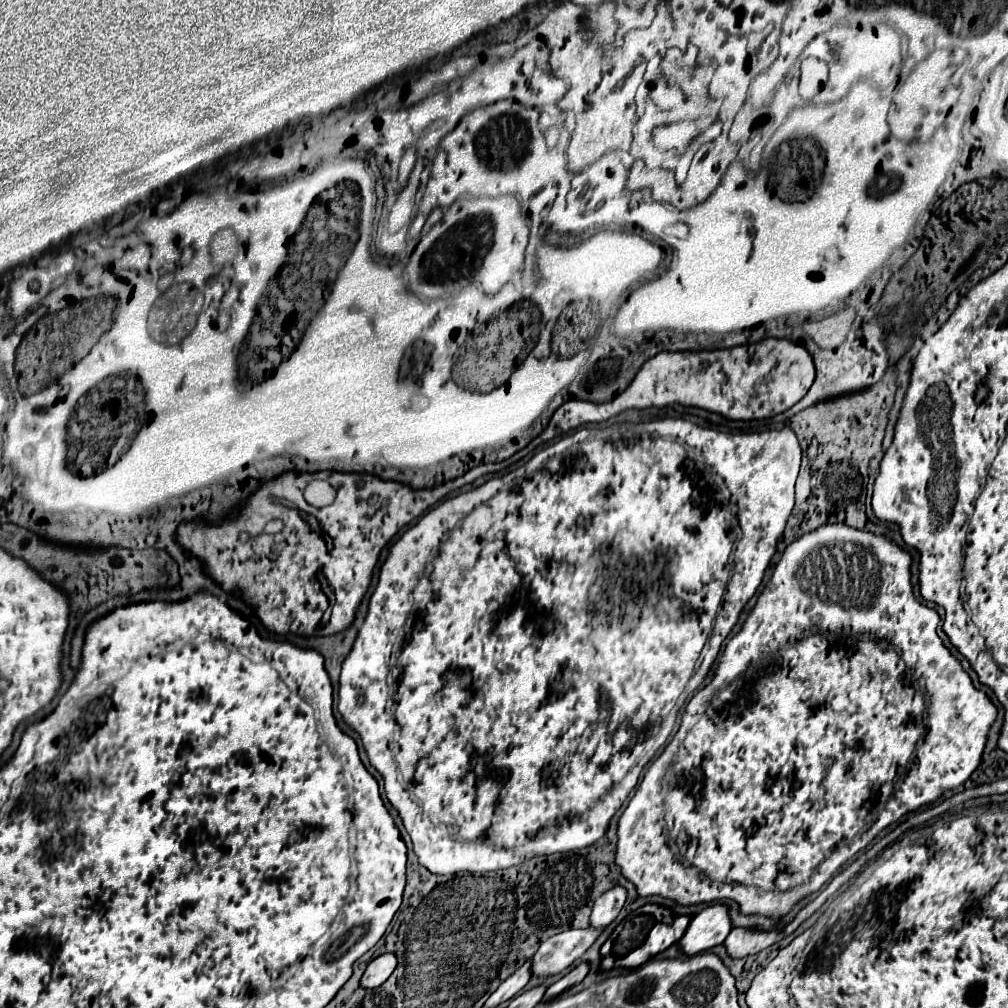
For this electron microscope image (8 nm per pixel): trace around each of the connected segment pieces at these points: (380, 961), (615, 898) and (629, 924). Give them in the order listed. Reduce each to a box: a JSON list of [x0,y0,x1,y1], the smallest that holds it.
[[362,952,398,988],[590,886,626,926],[600,904,690,970]]

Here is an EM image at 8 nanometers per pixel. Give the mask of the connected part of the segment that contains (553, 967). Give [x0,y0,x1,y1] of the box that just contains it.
[534,928,604,976]

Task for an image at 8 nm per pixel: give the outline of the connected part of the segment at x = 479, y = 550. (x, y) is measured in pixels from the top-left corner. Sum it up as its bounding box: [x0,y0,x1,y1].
[338,417,800,874]

